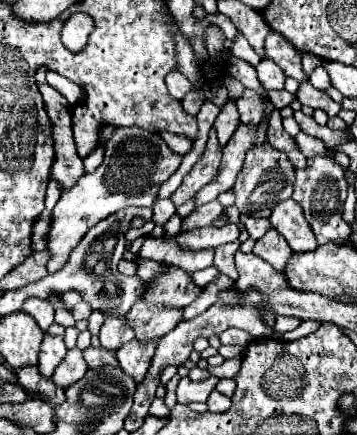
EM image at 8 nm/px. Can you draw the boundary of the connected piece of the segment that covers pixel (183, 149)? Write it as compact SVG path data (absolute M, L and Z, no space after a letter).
M161 133L161 137L179 155L185 155L191 149L191 145L193 145L193 139L191 137L181 137L181 135L175 135L175 133Z

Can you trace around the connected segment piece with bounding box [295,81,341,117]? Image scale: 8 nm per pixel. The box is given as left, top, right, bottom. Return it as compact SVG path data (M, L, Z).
M309 81L307 83L301 83L295 97L301 101L301 105L309 105L313 109L321 109L325 111L329 117L335 117L339 111L341 111L341 105L335 103L333 99L329 99L323 91L315 89Z

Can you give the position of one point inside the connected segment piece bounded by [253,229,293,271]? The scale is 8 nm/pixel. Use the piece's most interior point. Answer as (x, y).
(272, 248)

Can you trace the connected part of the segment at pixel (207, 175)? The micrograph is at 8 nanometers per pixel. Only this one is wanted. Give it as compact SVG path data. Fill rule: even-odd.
M211 129L209 131L209 139L207 139L207 147L205 147L205 153L203 153L201 161L197 161L197 165L193 167L193 173L189 173L189 177L185 177L185 181L179 185L177 193L173 193L173 197L171 197L175 207L183 205L201 187L205 187L209 181L213 181L213 177L219 171L219 161L221 161L221 145L217 141L215 129Z

